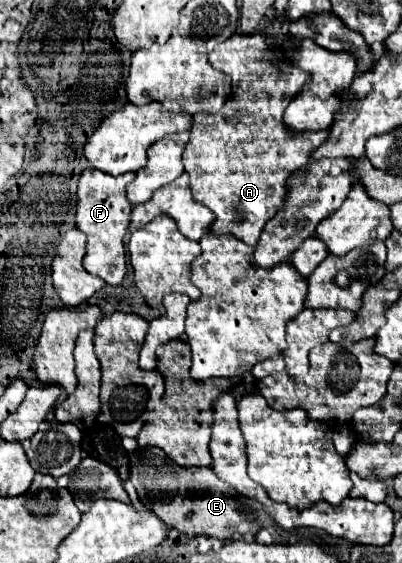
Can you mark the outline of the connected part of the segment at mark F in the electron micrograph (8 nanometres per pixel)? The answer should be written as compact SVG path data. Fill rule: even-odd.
M85 170L79 178L79 192L77 192L77 214L75 224L87 236L87 254L83 258L83 266L89 274L103 278L111 286L119 286L125 270L125 234L129 226L132 205L125 196L125 186L131 182L135 174L121 174L109 176L97 170Z

